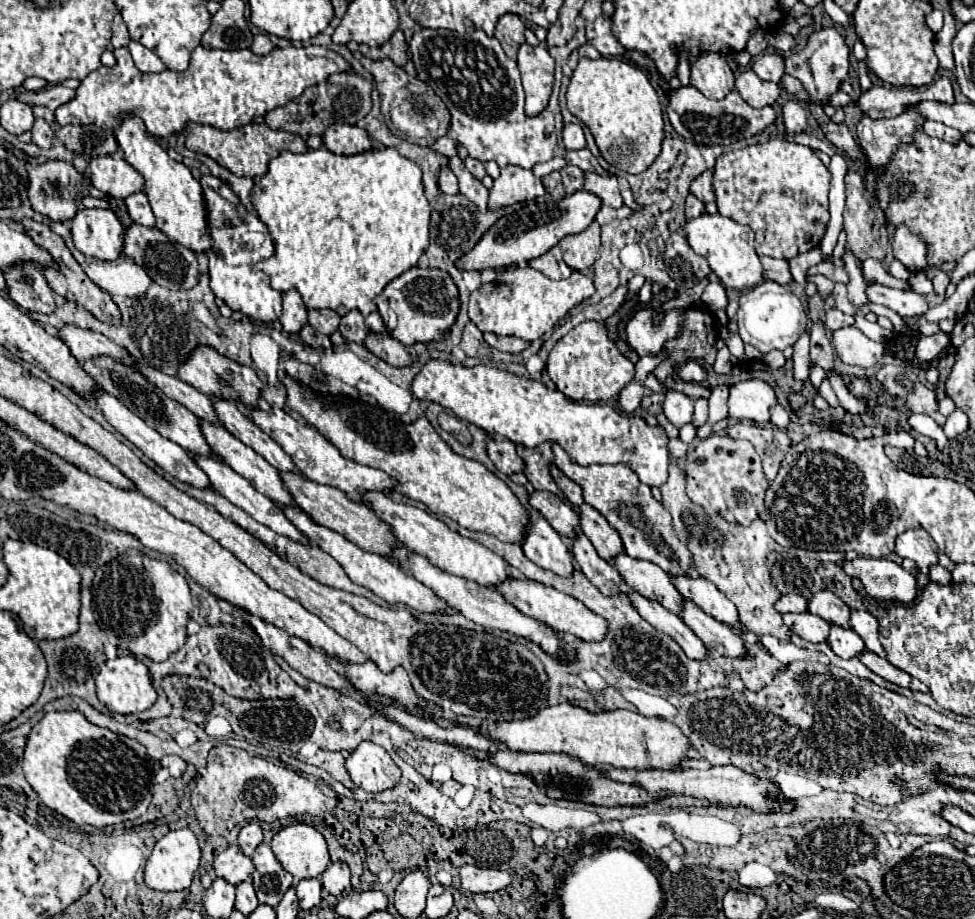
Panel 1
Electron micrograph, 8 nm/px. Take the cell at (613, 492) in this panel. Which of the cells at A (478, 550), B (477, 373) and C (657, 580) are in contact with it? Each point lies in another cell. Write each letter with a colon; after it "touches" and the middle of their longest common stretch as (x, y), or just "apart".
A: apart
B: touches (602, 464)
C: touches (649, 561)

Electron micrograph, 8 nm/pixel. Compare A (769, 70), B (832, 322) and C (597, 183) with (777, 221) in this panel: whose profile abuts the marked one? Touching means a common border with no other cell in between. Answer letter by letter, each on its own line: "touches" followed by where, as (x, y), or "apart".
A: apart
B: apart
C: apart

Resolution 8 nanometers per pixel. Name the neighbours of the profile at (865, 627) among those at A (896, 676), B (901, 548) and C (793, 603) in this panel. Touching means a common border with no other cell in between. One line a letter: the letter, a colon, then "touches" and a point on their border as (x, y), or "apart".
A: touches (875, 653)
B: apart
C: apart

